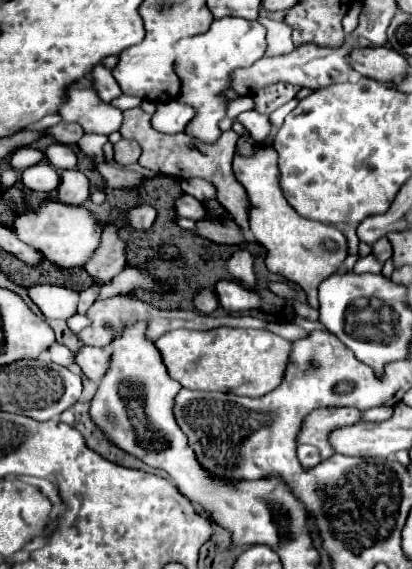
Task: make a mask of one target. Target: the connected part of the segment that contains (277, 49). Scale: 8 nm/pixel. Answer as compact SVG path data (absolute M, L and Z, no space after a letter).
M259 17L259 21L267 29L267 51L265 57L279 57L293 51L291 29L281 21L271 21L267 17Z

